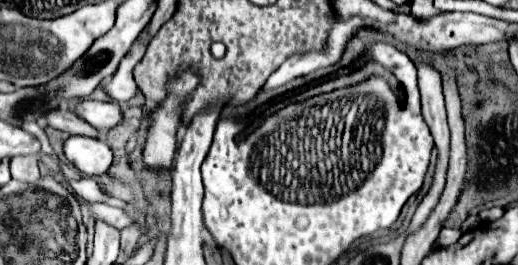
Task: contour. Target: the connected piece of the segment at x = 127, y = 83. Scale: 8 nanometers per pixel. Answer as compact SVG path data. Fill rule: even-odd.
M145 28L139 34L139 38L135 40L135 46L131 48L131 52L121 60L117 72L113 74L113 80L103 84L105 94L111 96L115 102L127 102L139 92L139 88L137 88L137 84L133 80L133 68L145 56L149 40L151 40L151 36L147 36L147 28Z

